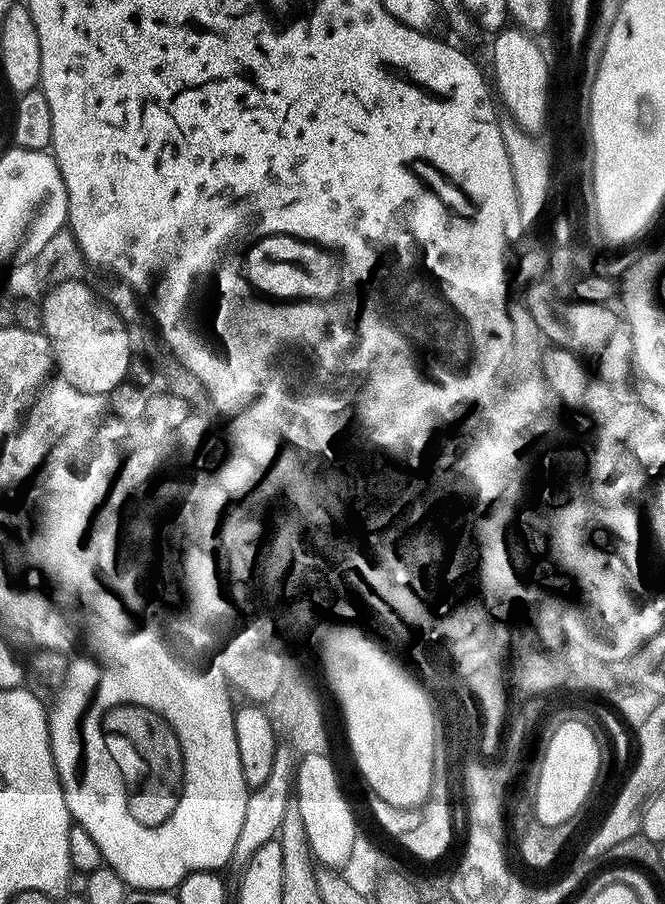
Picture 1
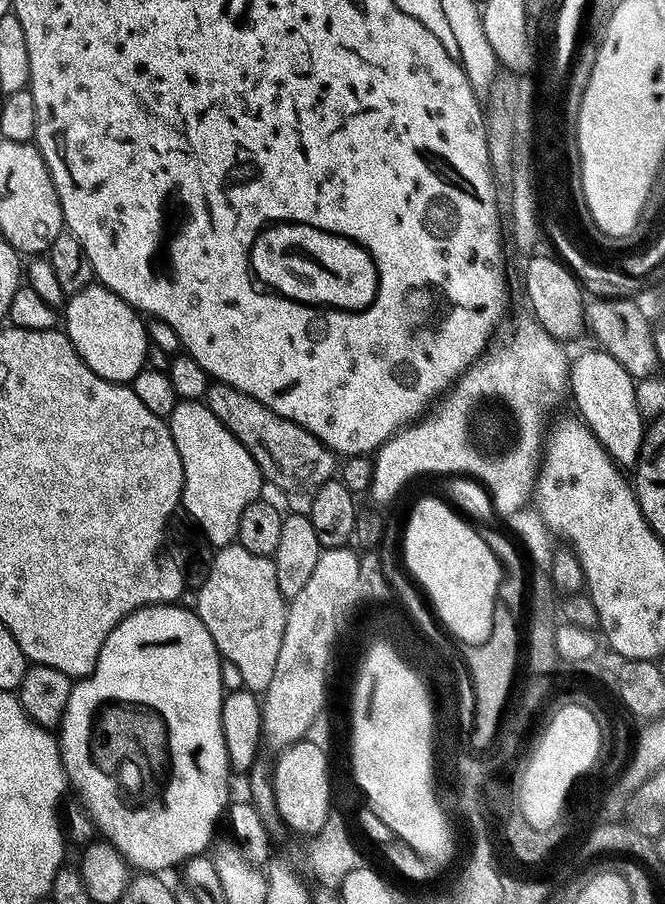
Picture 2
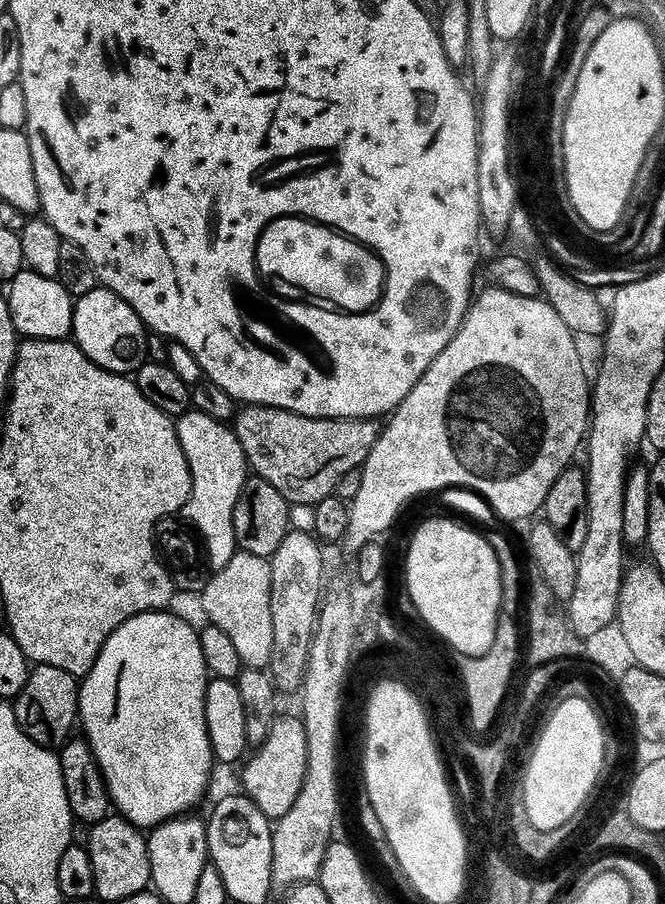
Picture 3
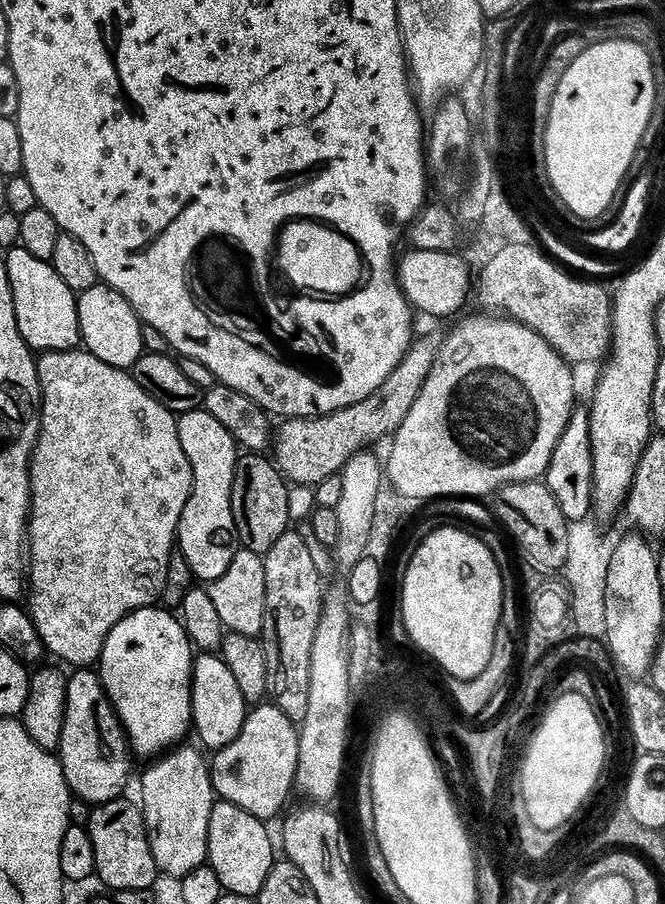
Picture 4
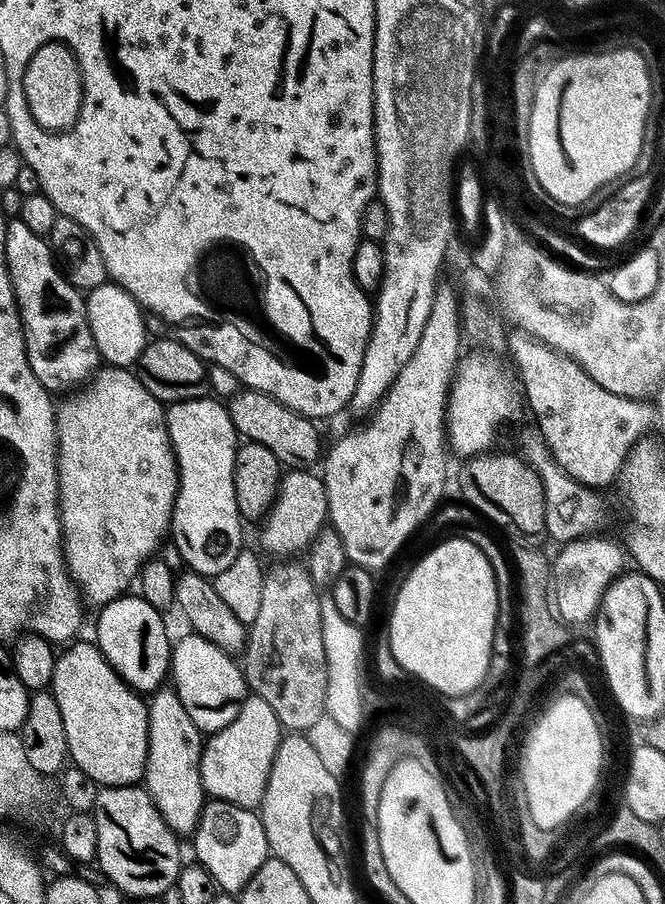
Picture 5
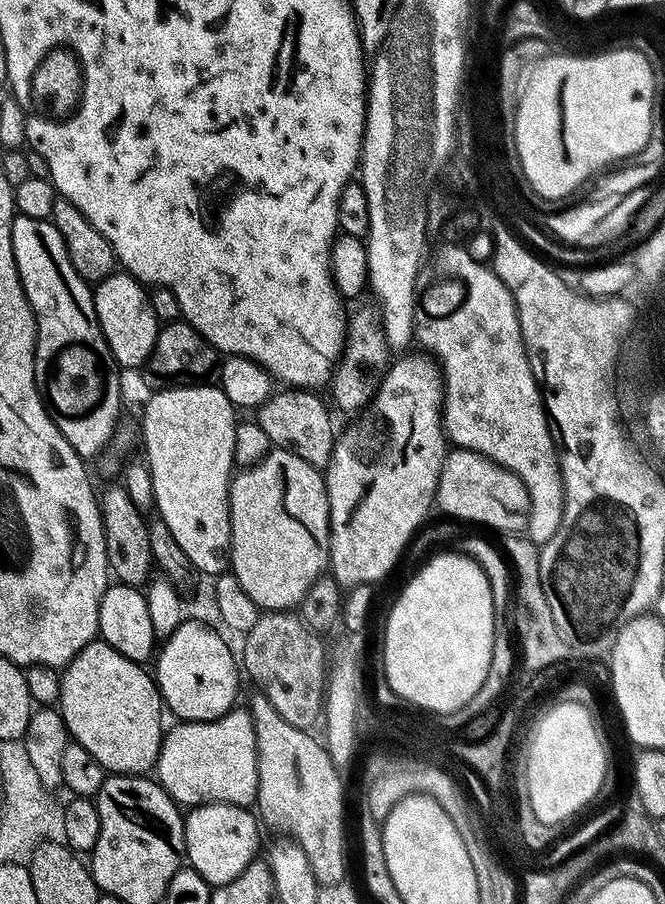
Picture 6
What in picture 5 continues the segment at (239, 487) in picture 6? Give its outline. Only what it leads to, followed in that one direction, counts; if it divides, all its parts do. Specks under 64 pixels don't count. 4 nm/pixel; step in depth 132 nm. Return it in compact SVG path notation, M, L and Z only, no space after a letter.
M288 470L283 473L276 498L263 517L260 544L272 558L292 558L295 552L303 553L308 544L325 527L328 520L328 499L324 481L312 470Z

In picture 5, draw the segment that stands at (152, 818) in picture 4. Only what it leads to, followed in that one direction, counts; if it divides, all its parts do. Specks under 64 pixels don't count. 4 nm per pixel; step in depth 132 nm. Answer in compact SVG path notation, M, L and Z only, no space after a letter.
M163 684L148 700L147 762L144 787L151 796L167 825L178 834L195 831L201 810L206 803L204 783L201 782L203 733L194 726L190 714L182 705L173 685Z

